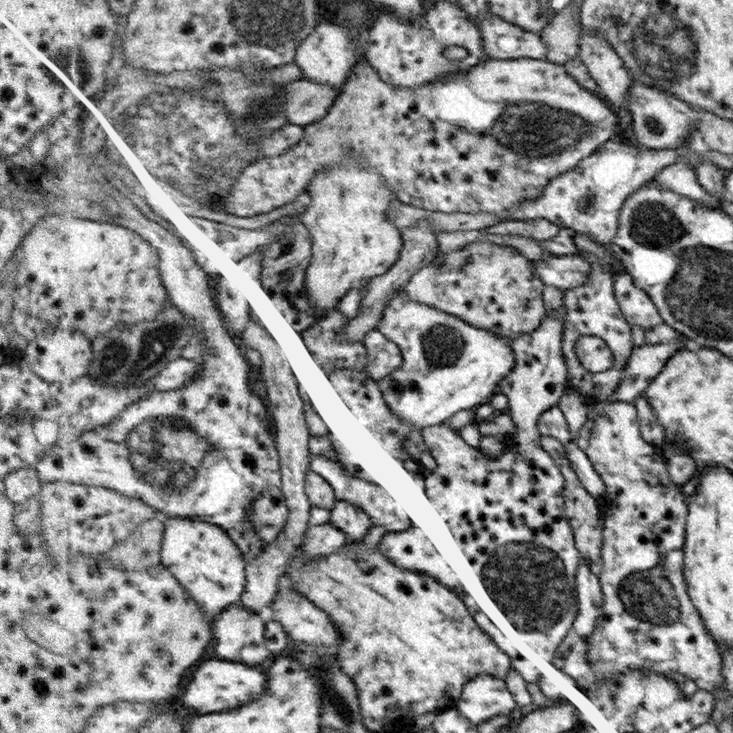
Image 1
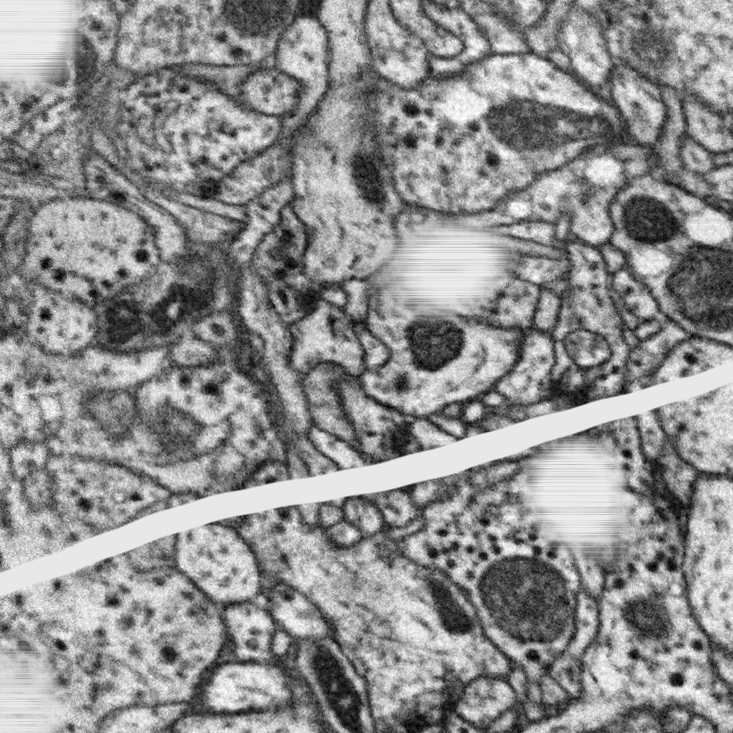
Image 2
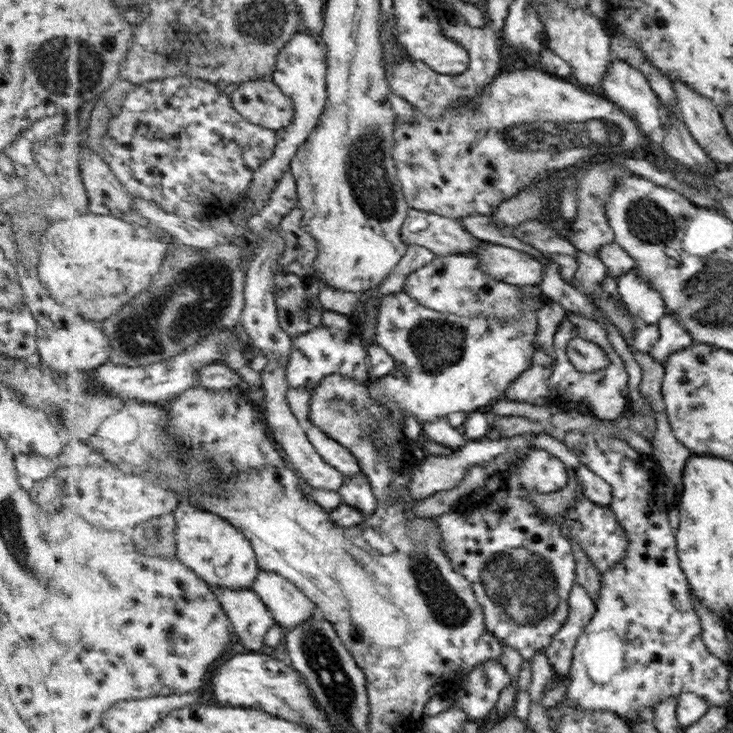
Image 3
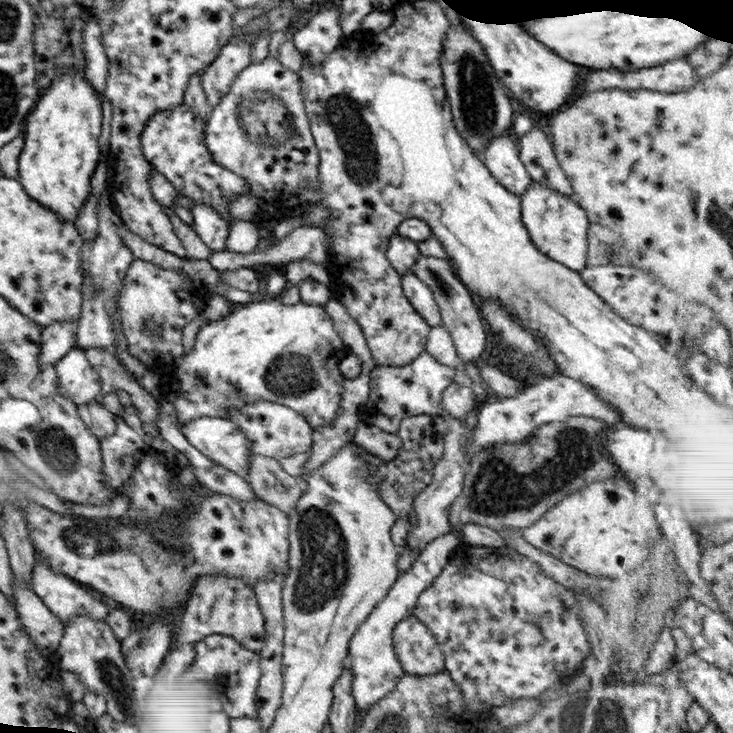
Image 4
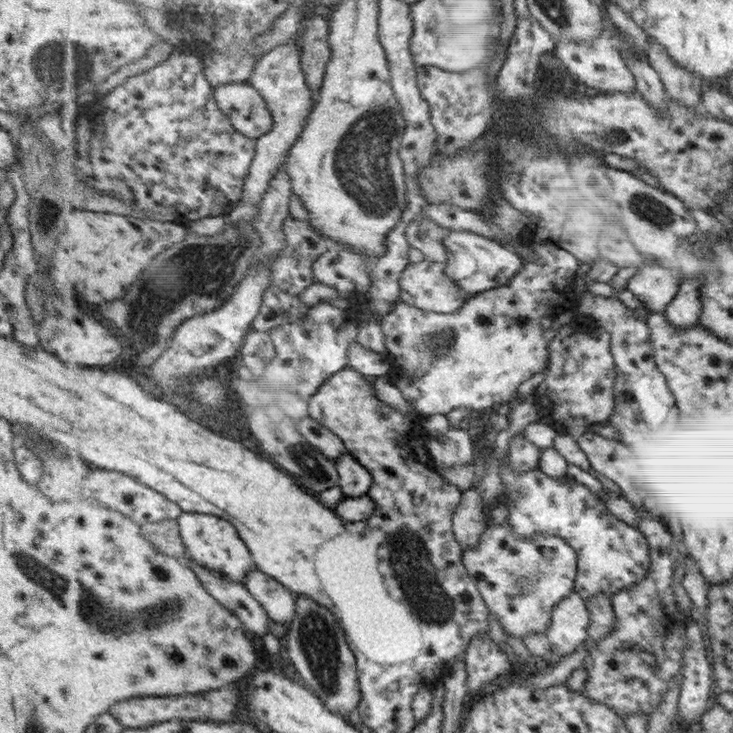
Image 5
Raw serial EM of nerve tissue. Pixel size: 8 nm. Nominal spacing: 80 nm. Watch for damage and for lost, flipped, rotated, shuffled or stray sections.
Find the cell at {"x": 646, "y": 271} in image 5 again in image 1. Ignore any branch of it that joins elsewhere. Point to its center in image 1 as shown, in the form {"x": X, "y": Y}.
{"x": 637, "y": 307}

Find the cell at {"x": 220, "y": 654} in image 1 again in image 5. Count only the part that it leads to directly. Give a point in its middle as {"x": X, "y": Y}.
{"x": 236, "y": 598}

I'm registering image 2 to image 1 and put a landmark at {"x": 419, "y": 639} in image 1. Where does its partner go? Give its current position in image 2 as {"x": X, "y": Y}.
{"x": 425, "y": 641}

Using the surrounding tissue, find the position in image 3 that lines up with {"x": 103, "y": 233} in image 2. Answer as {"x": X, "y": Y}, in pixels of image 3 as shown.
{"x": 109, "y": 252}

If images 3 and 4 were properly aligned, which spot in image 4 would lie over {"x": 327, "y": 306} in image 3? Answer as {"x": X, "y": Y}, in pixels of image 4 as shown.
{"x": 392, "y": 434}

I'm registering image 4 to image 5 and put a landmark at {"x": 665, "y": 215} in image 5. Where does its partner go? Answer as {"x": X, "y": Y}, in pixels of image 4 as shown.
{"x": 43, "y": 449}

